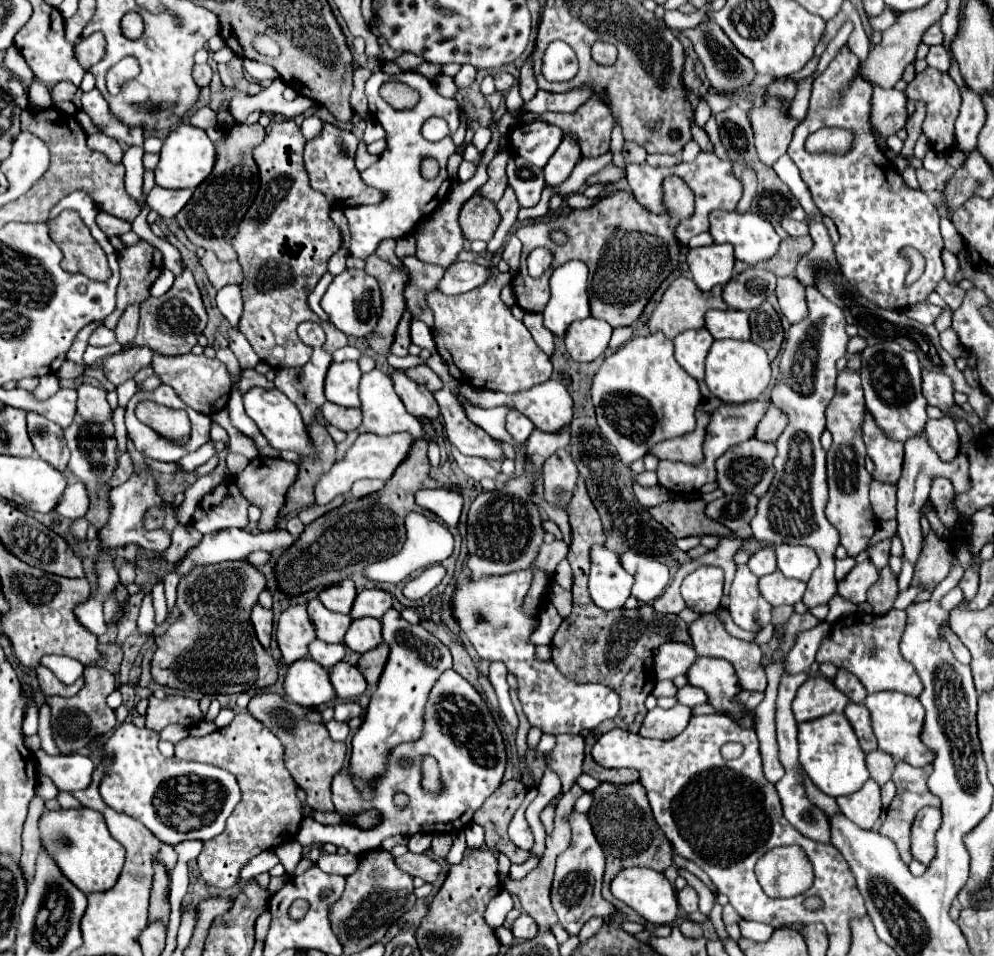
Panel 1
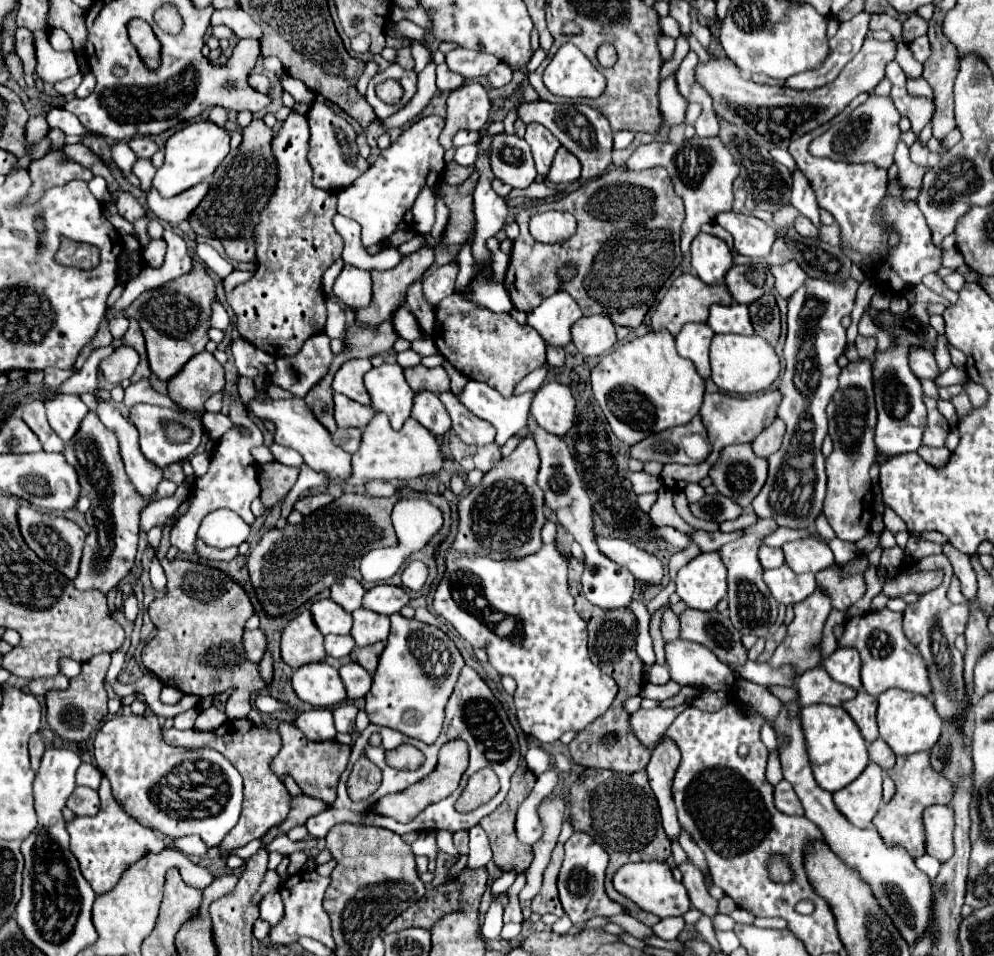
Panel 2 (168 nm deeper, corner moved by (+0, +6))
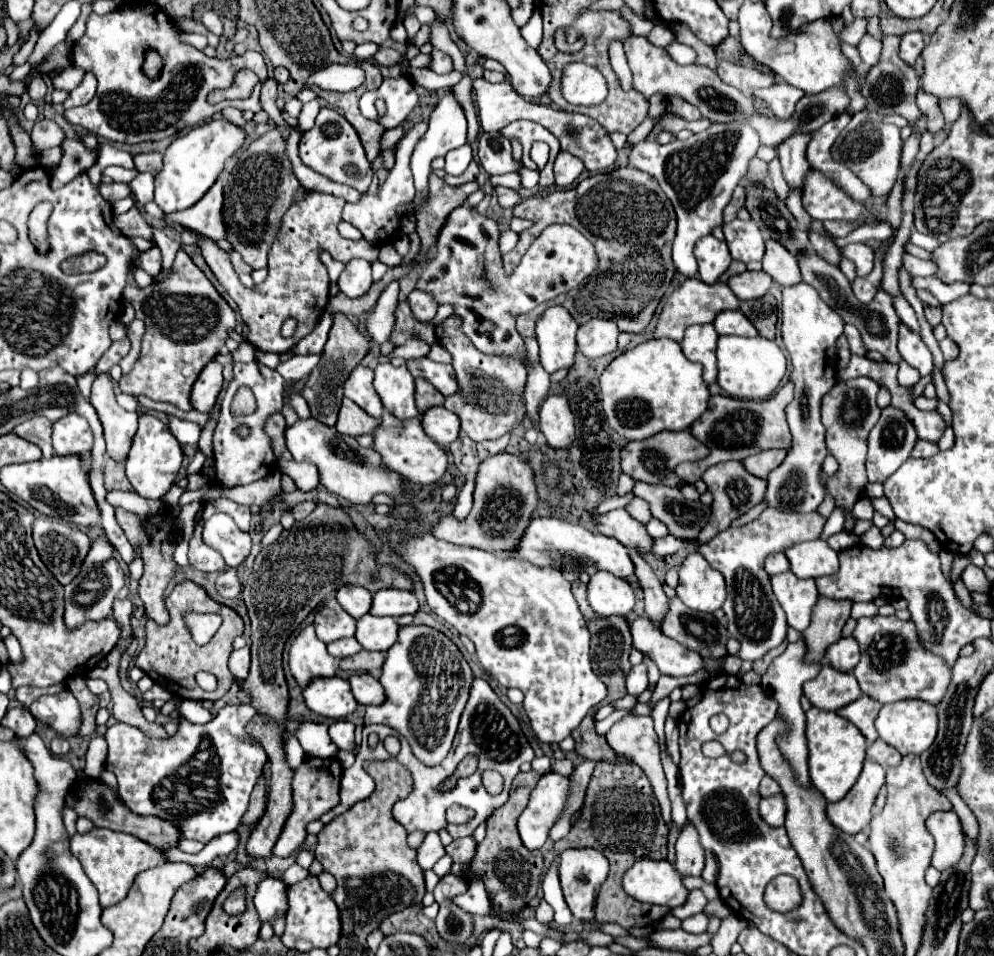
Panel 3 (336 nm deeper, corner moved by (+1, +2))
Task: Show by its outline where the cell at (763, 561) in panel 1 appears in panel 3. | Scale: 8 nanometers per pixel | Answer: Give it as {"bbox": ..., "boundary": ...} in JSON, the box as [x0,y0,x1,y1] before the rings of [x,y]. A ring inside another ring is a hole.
{"bbox":[766,554,790,576],"boundary":[[[770,554],[768,558],[766,558],[766,572],[770,574],[770,576],[774,576],[774,574],[780,574],[780,572],[786,572],[786,570],[790,570],[790,562],[788,562],[788,558],[786,558],[786,554]]]}

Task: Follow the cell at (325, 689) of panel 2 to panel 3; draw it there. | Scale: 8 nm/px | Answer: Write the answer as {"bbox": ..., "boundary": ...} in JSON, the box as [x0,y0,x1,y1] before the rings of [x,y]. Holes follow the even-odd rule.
{"bbox":[304,676,358,720],"boundary":[[[338,676],[312,680],[304,690],[304,700],[312,712],[330,720],[346,718],[358,706],[348,680],[342,680]]]}

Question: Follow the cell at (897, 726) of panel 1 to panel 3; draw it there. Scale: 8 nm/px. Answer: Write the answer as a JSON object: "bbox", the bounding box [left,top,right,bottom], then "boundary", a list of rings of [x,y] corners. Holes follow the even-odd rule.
{"bbox":[876,700,938,756],"boundary":[[[900,700],[900,702],[884,704],[878,718],[876,718],[876,730],[878,730],[880,738],[886,744],[894,746],[902,756],[922,754],[924,750],[928,750],[928,746],[936,738],[936,730],[938,730],[936,706],[922,702],[922,700]]]}

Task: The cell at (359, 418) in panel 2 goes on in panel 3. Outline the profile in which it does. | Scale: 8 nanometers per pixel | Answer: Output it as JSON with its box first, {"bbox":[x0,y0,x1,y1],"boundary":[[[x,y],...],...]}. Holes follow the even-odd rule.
{"bbox":[336,398,380,436],"boundary":[[[344,398],[340,414],[338,414],[338,422],[336,422],[336,430],[340,434],[346,436],[362,436],[362,434],[374,434],[374,430],[380,426],[378,418],[368,416],[358,404],[354,404],[352,400]]]}

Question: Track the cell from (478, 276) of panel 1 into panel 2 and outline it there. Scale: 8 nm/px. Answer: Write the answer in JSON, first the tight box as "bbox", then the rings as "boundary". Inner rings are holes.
{"bbox":[423,262,459,306],"boundary":[[[449,262],[445,266],[439,266],[437,270],[433,270],[431,274],[427,274],[423,278],[423,292],[425,292],[427,300],[433,306],[437,302],[441,302],[441,298],[449,296],[455,290],[457,274],[459,274],[459,264],[457,262]]]}

